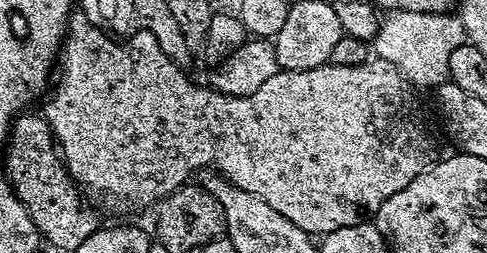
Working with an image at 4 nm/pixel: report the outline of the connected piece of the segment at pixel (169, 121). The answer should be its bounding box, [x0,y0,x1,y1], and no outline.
[44,16,436,236]

